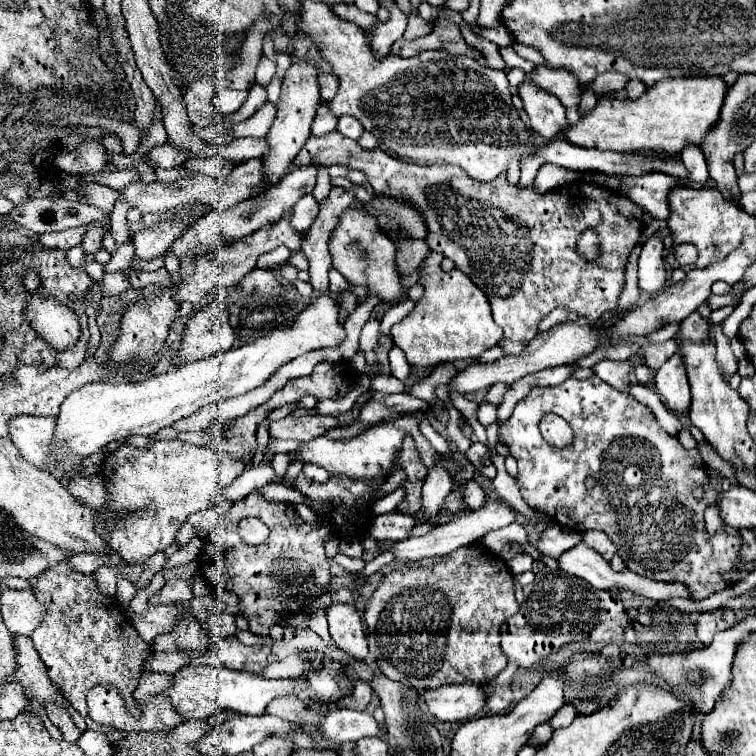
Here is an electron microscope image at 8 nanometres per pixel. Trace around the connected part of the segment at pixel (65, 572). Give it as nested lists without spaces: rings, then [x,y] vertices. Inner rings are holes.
[[[54,565],[40,573],[32,591],[50,605],[46,621],[30,635],[34,647],[46,663],[50,679],[66,689],[70,705],[86,719],[88,729],[112,731],[110,725],[98,725],[88,717],[86,695],[96,685],[114,685],[132,715],[138,717],[140,709],[138,703],[134,703],[132,691],[138,687],[142,663],[150,655],[150,647],[130,627],[119,604],[112,604],[108,597],[98,593],[94,575],[70,571],[66,565]]]

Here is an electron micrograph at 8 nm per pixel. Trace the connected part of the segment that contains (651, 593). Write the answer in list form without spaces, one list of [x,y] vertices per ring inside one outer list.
[[[578,543],[578,545],[572,547],[572,549],[568,549],[568,551],[558,559],[558,563],[560,563],[560,569],[562,569],[562,571],[566,571],[566,573],[570,573],[570,575],[576,575],[576,577],[582,577],[582,579],[588,581],[594,589],[604,589],[604,591],[624,589],[624,591],[630,591],[630,593],[634,593],[634,595],[648,597],[648,599],[652,599],[652,601],[656,601],[656,603],[666,603],[668,599],[674,599],[674,597],[682,597],[682,599],[694,601],[694,597],[692,597],[692,593],[690,593],[690,589],[688,589],[686,585],[682,585],[682,583],[652,581],[652,579],[648,579],[648,577],[644,577],[644,575],[638,575],[638,573],[634,573],[634,571],[630,571],[630,569],[614,571],[614,569],[610,567],[610,563],[608,563],[604,557],[600,557],[600,553],[596,553],[594,549],[582,545],[582,543]]]

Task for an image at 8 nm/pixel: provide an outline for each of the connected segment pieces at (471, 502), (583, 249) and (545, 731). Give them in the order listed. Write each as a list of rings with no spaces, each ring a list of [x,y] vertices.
[[[468,481],[464,487],[464,501],[470,509],[480,509],[484,503],[484,489],[478,483]]]
[[[590,227],[580,233],[580,239],[576,243],[576,253],[582,255],[586,261],[594,261],[600,255],[600,245],[598,245],[598,233]]]
[[[548,722],[538,725],[533,733],[530,741],[536,745],[536,743],[545,743],[552,737],[553,729]]]

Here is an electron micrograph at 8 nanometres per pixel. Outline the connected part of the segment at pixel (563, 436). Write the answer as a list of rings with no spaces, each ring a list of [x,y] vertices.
[[[546,413],[542,417],[540,425],[542,425],[542,437],[550,445],[554,445],[554,447],[568,447],[568,445],[572,445],[574,433],[572,433],[570,425],[562,417],[558,417],[554,413]]]

